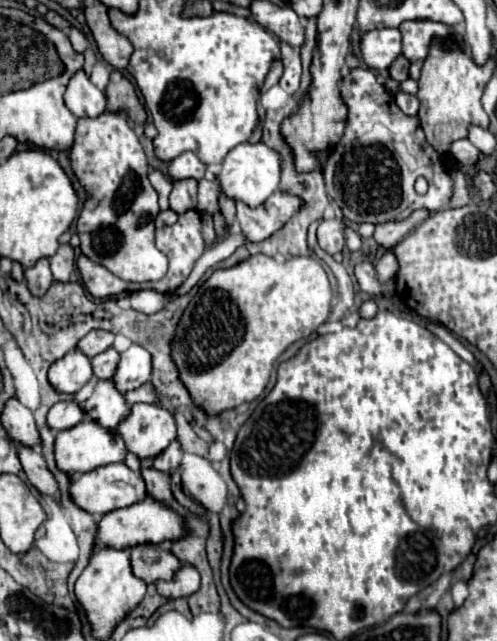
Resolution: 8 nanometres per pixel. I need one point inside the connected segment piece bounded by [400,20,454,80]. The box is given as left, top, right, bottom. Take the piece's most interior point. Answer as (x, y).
(416, 36)

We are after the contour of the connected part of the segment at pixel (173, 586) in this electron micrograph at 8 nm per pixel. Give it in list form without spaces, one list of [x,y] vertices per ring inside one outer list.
[[[184,564],[172,580],[156,582],[158,594],[164,598],[188,598],[200,588],[200,574],[194,566]]]

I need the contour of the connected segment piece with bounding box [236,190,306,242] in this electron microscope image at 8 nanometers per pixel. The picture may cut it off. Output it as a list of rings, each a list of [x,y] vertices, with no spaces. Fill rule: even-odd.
[[[276,190],[262,206],[250,208],[244,202],[236,202],[236,216],[240,220],[240,226],[250,242],[262,242],[270,238],[276,230],[282,230],[286,222],[296,216],[306,202],[288,192],[288,190]]]

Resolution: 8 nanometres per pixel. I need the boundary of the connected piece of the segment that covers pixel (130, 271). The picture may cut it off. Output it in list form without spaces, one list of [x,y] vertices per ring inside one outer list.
[[[104,112],[98,118],[80,118],[76,128],[76,140],[70,152],[72,170],[80,178],[82,186],[90,192],[90,200],[84,204],[78,218],[78,236],[82,254],[90,260],[106,266],[118,278],[126,282],[148,282],[160,280],[168,272],[168,258],[154,244],[154,218],[160,212],[158,192],[148,180],[148,162],[134,130],[128,126],[122,114]]]

